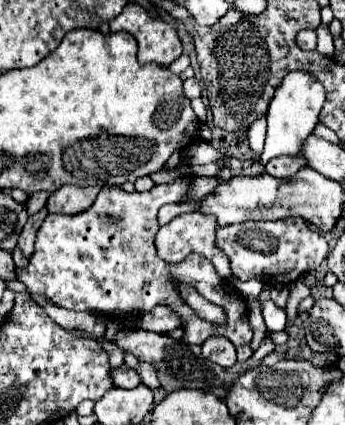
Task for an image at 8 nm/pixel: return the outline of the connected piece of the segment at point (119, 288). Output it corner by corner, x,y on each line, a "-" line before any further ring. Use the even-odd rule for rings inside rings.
187,177
177,179
173,185
155,185
147,193
125,193
119,187
103,187
101,193
97,195
95,203
81,213
75,215
65,215
65,213
49,213
43,221
43,225
37,231
37,241
35,241
35,253
29,259
27,269
19,269
19,281
33,293
43,293
47,295
53,303
73,309
73,311
97,311
103,315
119,315
119,313
133,313
133,315
143,315
151,311
155,305
169,305
173,311
177,311
179,317
183,317
185,325
185,341
193,345
203,345
205,339
213,335
223,335
227,337
235,347
251,343
251,327
247,319
247,303
243,297
235,293
235,289
219,279
215,273
213,265
199,257
197,253
190,253
183,261
183,265
167,265
161,261
155,253
155,233
159,229
157,225
157,211
165,203
181,203
181,197
187,193
-
175,281
188,283
197,289
199,295
203,295
207,301
213,305
219,305
227,311
227,325
217,327
211,325
195,315
195,311
181,299
179,291
175,289

